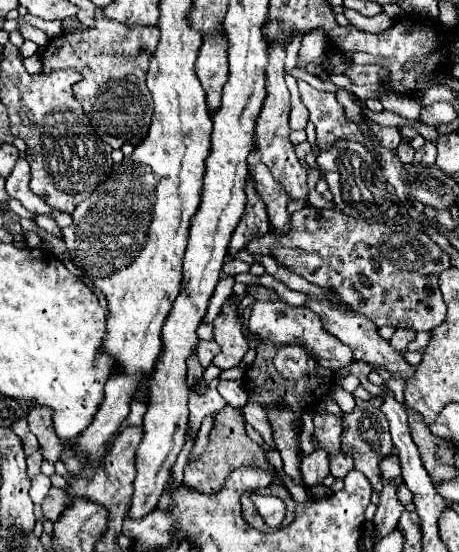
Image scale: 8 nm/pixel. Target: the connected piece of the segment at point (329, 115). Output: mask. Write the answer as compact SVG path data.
M298 81L300 97L306 109L310 111L310 123L316 127L316 143L320 151L328 151L334 141L346 139L346 141L358 141L366 145L366 149L372 153L374 161L378 161L374 143L368 135L362 133L362 129L346 117L344 107L338 103L336 93L326 93L310 87L306 81Z

